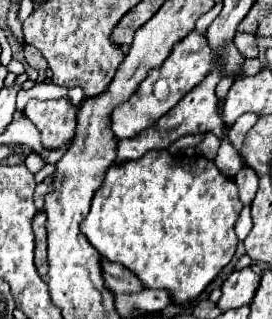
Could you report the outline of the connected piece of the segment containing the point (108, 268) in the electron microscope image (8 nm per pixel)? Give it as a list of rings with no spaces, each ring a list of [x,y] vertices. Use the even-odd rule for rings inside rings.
[[[103,258],[103,278],[105,286],[115,294],[131,294],[143,290],[143,284],[141,280],[137,280],[135,274],[127,272],[127,268],[123,268],[121,264],[109,262],[105,258]]]

